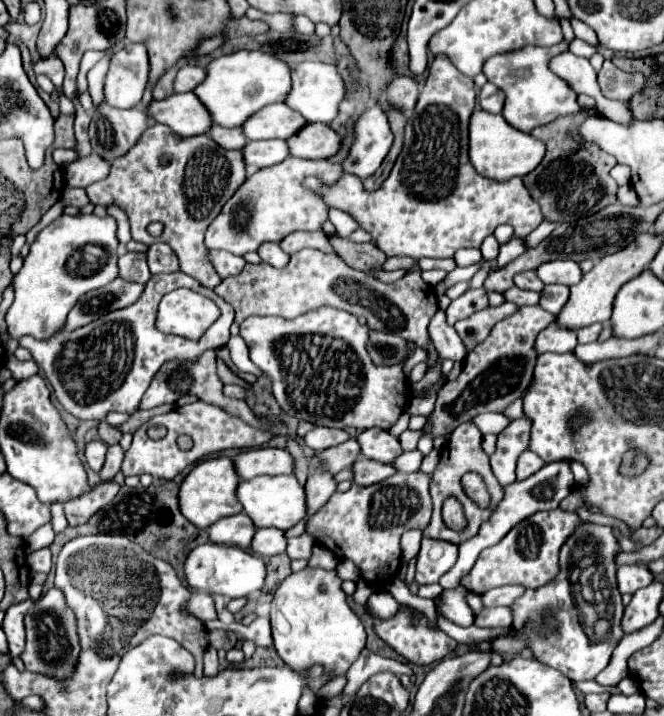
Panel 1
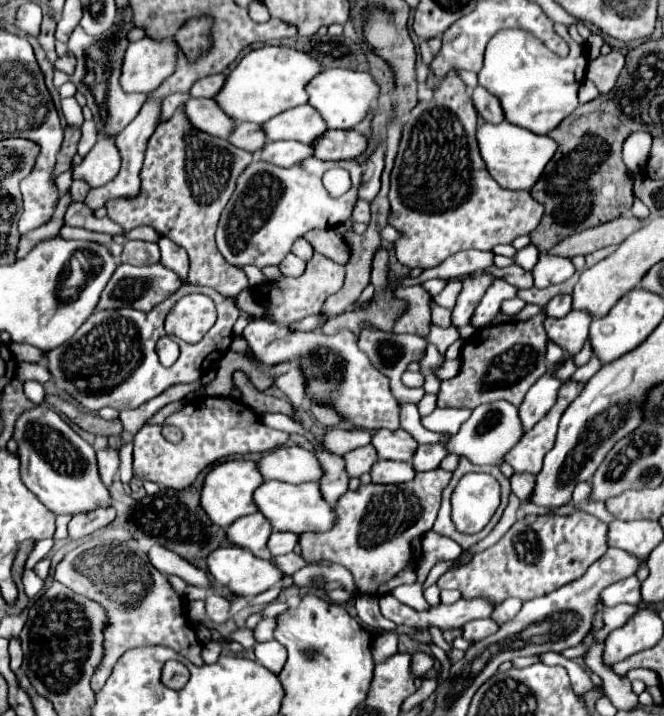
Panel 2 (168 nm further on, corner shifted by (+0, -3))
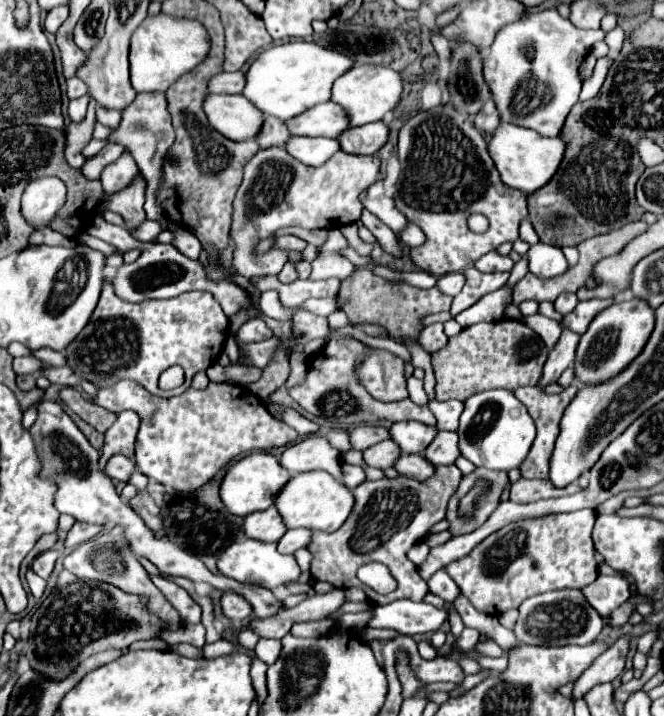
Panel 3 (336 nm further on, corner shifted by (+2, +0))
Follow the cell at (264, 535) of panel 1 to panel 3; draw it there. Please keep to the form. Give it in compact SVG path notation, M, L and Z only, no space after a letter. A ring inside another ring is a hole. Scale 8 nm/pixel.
M297 528L297 530L287 530L285 536L277 542L277 550L281 554L293 554L299 548L307 548L311 542L313 532L307 528Z

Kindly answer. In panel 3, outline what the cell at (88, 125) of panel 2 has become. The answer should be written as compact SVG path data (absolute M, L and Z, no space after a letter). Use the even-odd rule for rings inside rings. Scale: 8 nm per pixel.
M137 94L137 100L122 111L119 128L107 139L107 144L123 144L131 152L131 156L135 158L135 162L137 162L137 166L139 166L139 170L147 182L147 188L145 188L147 220L165 218L165 212L163 212L163 206L159 204L157 194L159 194L159 188L163 182L165 154L173 146L173 142L175 142L175 130L171 126L171 116L167 110L165 94Z

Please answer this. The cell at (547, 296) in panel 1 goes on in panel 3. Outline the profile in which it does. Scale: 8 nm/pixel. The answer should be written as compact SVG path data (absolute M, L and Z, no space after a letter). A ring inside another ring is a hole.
M561 294L557 300L555 300L555 310L561 312L563 316L567 316L569 312L573 312L573 308L577 306L577 296L575 294Z

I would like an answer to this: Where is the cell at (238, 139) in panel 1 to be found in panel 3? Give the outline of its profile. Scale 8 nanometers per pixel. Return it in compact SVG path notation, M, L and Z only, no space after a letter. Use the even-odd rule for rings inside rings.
M267 116L265 126L263 126L261 134L257 136L257 142L261 148L269 148L269 146L285 146L289 138L291 138L291 134L289 134L285 122L275 116Z

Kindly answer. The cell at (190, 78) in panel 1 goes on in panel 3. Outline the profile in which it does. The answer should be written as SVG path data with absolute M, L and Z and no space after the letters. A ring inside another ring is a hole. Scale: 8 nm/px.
M221 72L211 78L209 92L213 94L241 94L245 84L245 74L239 72Z

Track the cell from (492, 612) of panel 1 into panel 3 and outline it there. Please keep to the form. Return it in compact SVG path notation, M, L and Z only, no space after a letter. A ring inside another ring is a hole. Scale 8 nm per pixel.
M465 628L461 632L461 636L455 640L455 646L461 648L463 652L471 652L471 650L475 650L477 640L479 640L479 632L473 630L473 628Z

